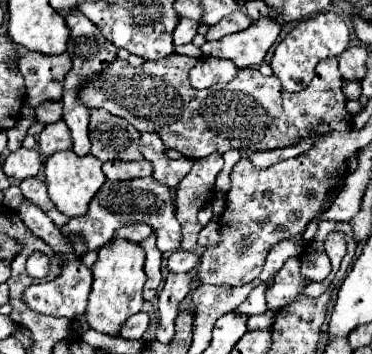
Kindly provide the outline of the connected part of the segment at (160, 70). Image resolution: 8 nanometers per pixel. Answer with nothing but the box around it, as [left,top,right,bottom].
[81,53,351,159]

